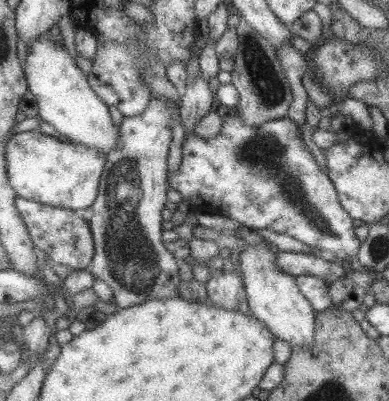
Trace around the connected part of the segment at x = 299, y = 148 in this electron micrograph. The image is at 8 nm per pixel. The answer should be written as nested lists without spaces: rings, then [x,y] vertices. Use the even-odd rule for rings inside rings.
[[[234,108],[221,111],[223,121],[218,136],[204,140],[194,135],[184,140],[179,168],[167,176],[167,188],[180,194],[181,201],[188,203],[192,214],[200,211],[221,215],[252,230],[271,229],[284,233],[319,251],[329,251],[338,263],[347,268],[350,258],[356,256],[361,241],[354,236],[352,218],[339,205],[335,188],[316,165],[296,125],[285,116],[266,121],[260,126],[248,126],[240,120]]]

